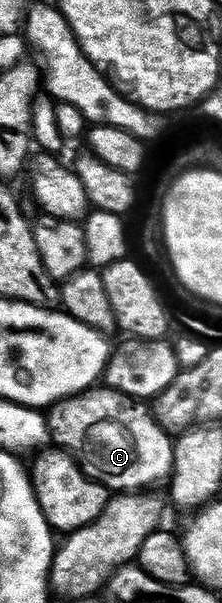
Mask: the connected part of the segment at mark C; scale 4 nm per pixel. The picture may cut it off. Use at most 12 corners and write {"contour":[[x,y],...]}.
{"contour":[[94,387],[48,410],[52,444],[114,494],[173,476],[174,438]]}

